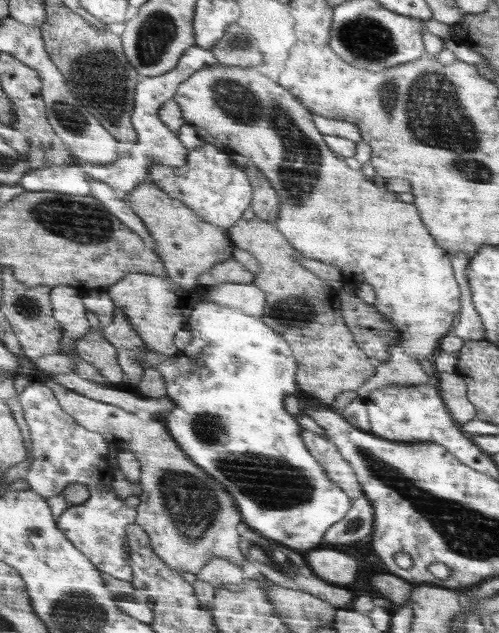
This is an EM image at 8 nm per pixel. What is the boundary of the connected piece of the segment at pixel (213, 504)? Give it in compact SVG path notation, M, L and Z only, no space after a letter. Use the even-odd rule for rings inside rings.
M45 382L63 407L79 424L103 433L113 441L124 442L140 461L140 503L136 523L148 533L153 552L177 572L197 574L213 558L226 558L244 567L246 558L240 551L240 528L243 517L235 498L195 464L188 453L181 452L168 427L153 420L144 421L124 408L100 402L56 382Z

